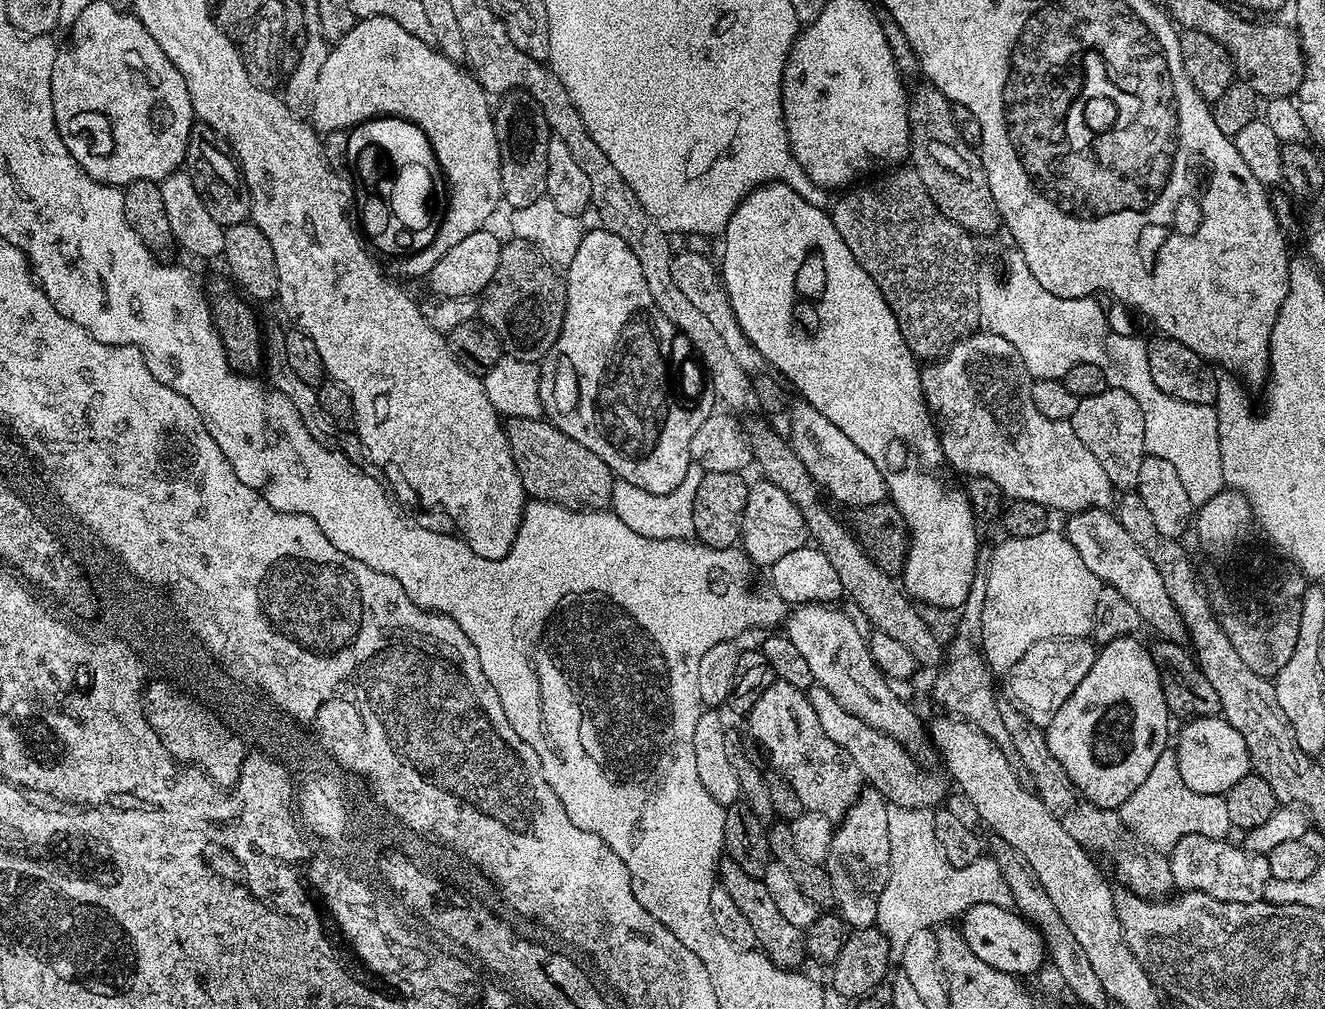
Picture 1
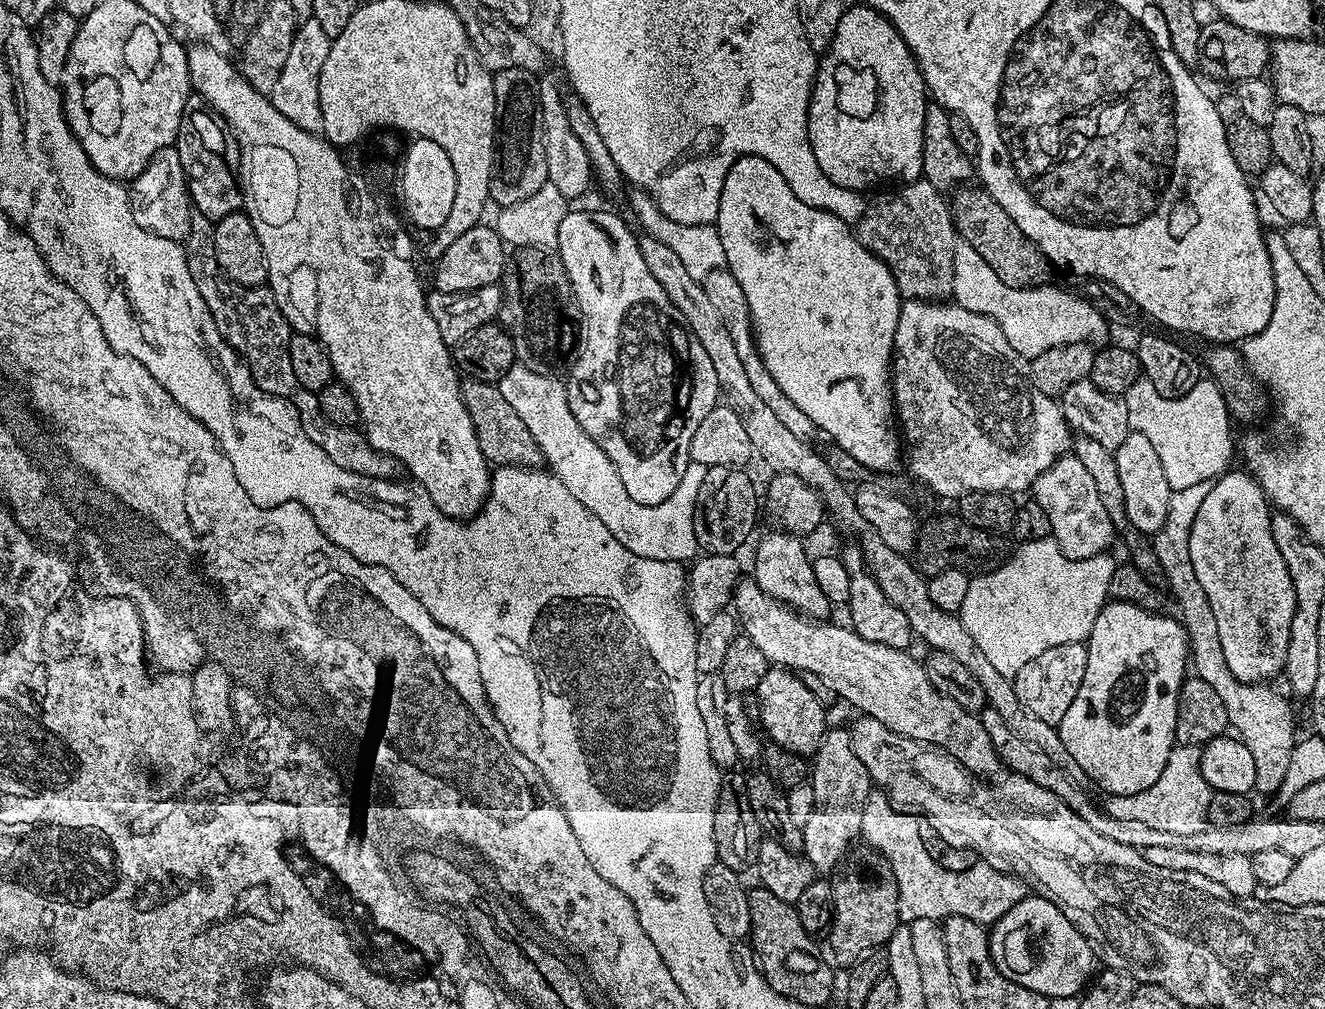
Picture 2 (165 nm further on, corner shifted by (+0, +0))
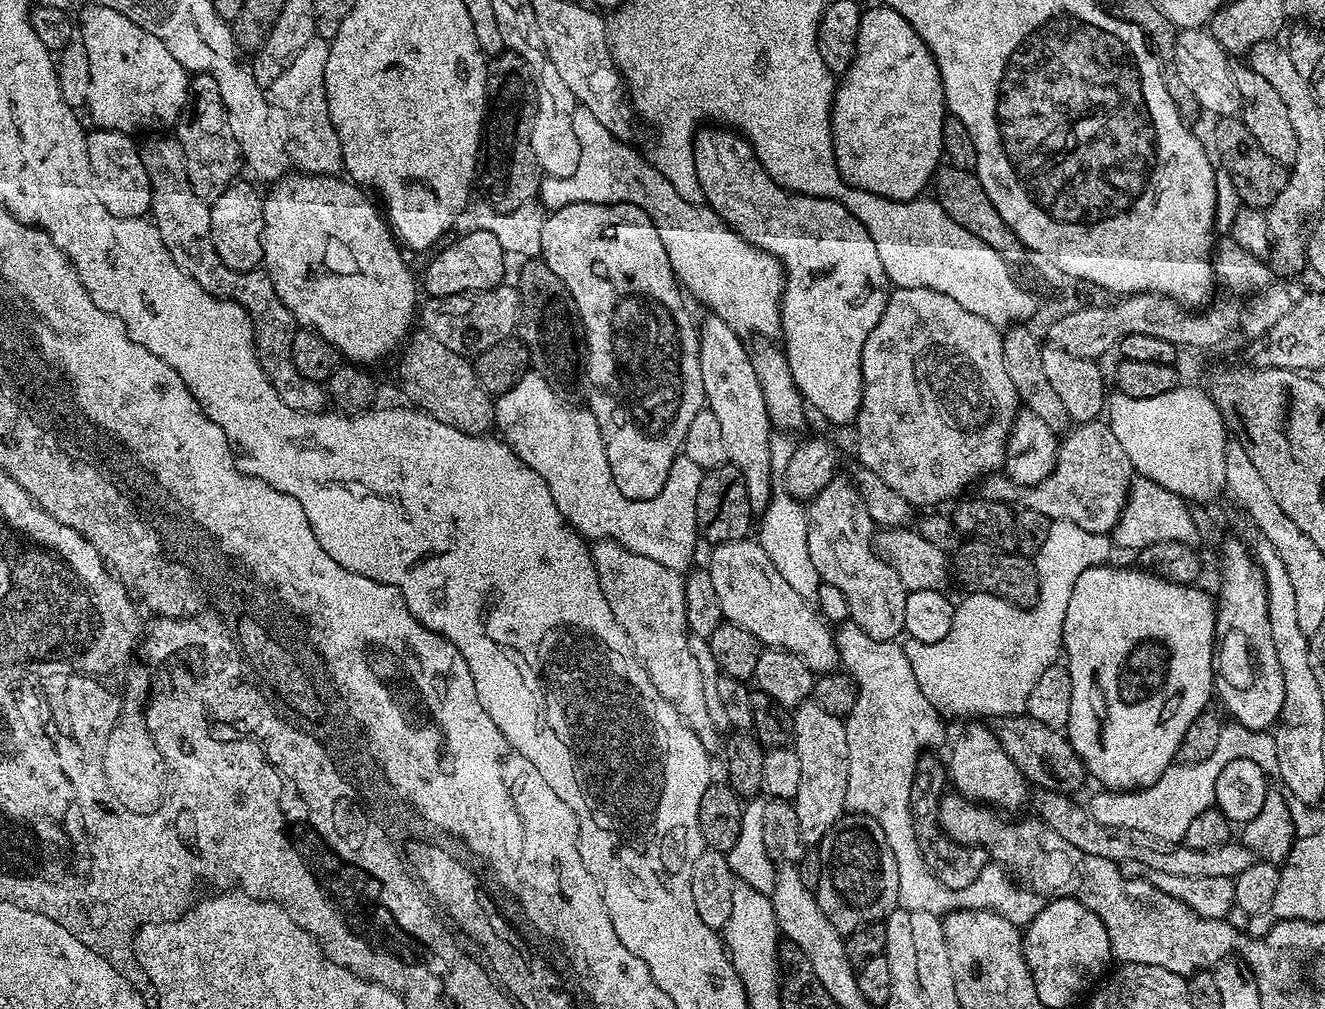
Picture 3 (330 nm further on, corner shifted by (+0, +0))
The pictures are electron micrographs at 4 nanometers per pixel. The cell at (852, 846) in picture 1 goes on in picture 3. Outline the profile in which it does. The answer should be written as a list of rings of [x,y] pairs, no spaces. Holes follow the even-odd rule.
[[[814,702],[800,704],[791,715],[794,747],[798,762],[802,762],[802,779],[798,781],[798,794],[794,801],[798,810],[798,830],[802,830],[805,845],[816,846],[846,812],[846,730],[841,717],[822,710],[822,706]]]

